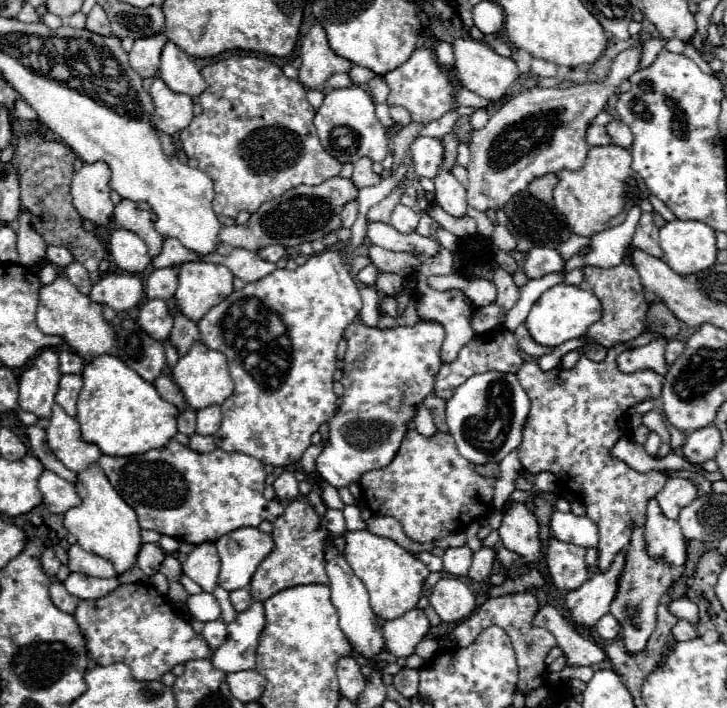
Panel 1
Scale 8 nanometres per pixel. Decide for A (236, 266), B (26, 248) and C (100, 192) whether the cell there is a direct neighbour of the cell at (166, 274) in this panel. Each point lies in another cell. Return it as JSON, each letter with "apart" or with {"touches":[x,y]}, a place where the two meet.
{"A":"apart","B":"apart","C":"apart"}

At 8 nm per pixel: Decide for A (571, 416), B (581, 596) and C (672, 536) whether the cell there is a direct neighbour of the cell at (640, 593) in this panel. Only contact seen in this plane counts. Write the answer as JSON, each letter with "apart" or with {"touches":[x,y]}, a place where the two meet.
{"A":{"touches":[631,533]},"B":{"touches":[618,581]},"C":{"touches":[649,555]}}

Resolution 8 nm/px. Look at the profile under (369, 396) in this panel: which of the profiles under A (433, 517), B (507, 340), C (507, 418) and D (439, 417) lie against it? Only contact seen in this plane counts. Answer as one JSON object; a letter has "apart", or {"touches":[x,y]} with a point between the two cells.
{"A":{"touches":[389,462]},"B":{"touches":[435,377]},"C":"apart","D":{"touches":[427,396]}}

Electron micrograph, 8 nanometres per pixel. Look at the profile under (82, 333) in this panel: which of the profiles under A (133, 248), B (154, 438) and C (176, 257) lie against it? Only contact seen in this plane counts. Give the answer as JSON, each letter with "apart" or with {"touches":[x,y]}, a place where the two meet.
{"A":"apart","B":{"touches":[100,355]},"C":"apart"}

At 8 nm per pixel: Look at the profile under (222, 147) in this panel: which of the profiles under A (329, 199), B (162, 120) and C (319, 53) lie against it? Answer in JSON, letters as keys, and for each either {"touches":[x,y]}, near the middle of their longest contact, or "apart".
{"A":{"touches":[291,188]},"B":{"touches":[189,124]},"C":{"touches":[300,85]}}

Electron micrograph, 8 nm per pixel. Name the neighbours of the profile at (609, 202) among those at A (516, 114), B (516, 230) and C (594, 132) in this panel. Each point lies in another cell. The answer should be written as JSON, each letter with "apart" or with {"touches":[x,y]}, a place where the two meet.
{"A":{"touches":[577,168]},"B":{"touches":[556,207]},"C":{"touches":[601,145]}}

